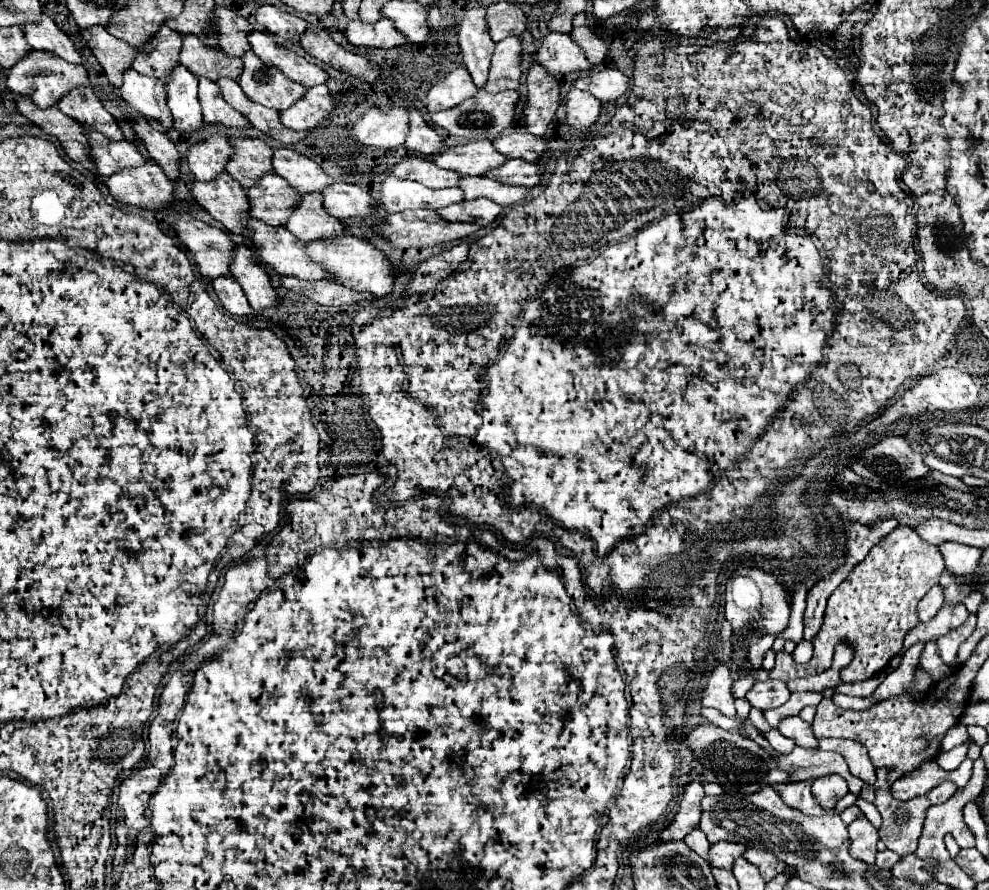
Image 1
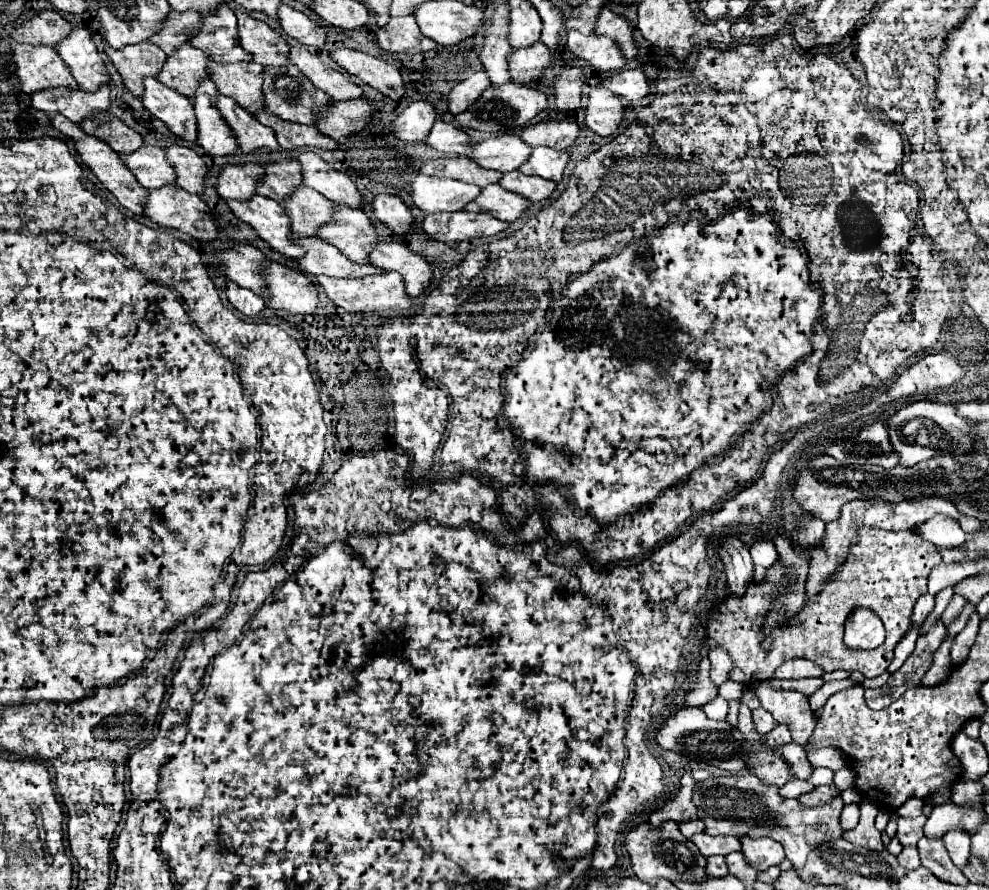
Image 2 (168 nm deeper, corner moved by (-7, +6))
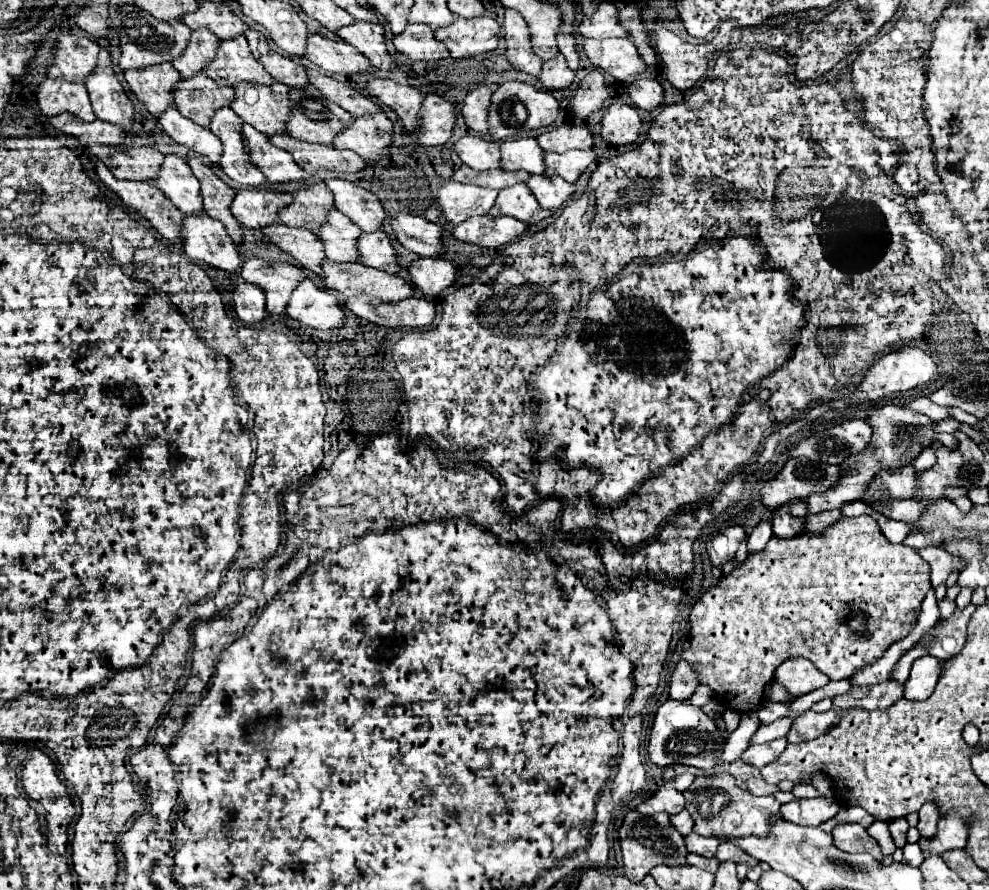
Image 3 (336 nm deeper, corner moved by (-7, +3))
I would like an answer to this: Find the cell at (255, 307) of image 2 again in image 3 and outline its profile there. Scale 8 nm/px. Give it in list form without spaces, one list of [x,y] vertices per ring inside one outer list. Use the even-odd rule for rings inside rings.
[[[240,282],[232,292],[232,300],[234,300],[234,312],[242,322],[254,324],[266,318],[264,292],[260,286]]]

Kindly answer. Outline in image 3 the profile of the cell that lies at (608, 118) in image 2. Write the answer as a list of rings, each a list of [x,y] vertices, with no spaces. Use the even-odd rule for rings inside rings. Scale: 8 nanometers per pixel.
[[[612,104],[602,118],[602,138],[610,144],[632,144],[640,136],[642,120],[632,106]]]

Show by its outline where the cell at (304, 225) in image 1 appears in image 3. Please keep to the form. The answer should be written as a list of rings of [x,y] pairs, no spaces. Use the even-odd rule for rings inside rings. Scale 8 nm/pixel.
[[[362,232],[360,240],[358,240],[358,252],[360,252],[360,262],[390,274],[398,274],[402,270],[396,250],[390,242],[390,236],[386,232],[374,232],[374,234],[366,234]]]

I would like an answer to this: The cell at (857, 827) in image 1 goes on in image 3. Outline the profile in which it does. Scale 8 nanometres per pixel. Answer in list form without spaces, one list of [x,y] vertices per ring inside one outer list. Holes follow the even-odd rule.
[[[838,824],[832,830],[832,838],[834,838],[834,846],[840,848],[842,852],[868,852],[876,860],[884,858],[878,842],[870,838],[866,828],[862,828],[860,824]]]

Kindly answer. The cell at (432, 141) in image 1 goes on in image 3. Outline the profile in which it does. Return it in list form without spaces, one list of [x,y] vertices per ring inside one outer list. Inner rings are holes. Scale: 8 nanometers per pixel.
[[[464,136],[454,146],[462,162],[474,170],[500,168],[500,148],[494,140],[484,140],[482,136]]]

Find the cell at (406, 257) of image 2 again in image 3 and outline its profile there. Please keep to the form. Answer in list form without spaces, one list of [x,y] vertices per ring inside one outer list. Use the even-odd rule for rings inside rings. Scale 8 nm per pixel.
[[[418,258],[408,268],[412,284],[426,296],[438,296],[456,280],[456,262],[442,258]]]

